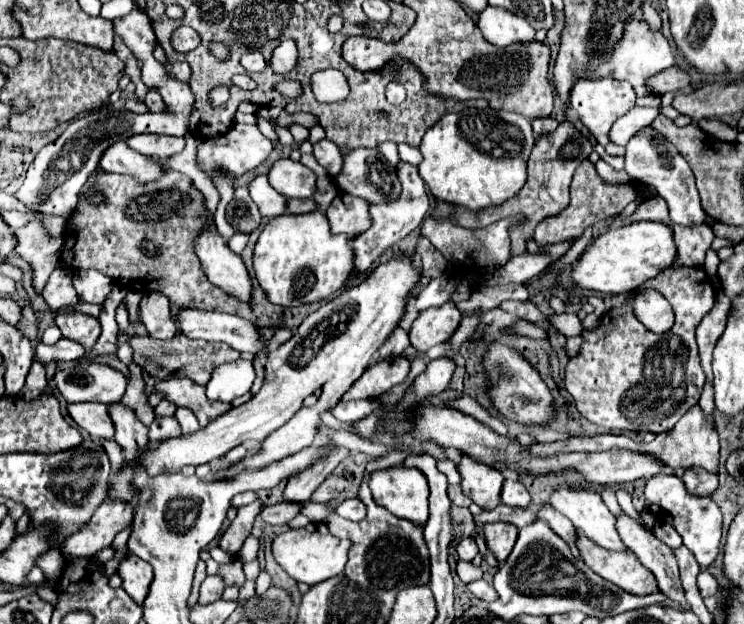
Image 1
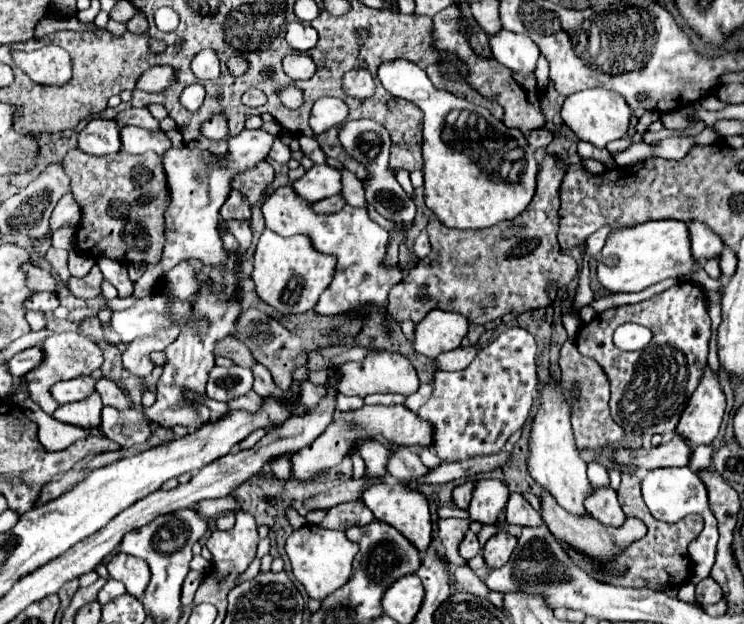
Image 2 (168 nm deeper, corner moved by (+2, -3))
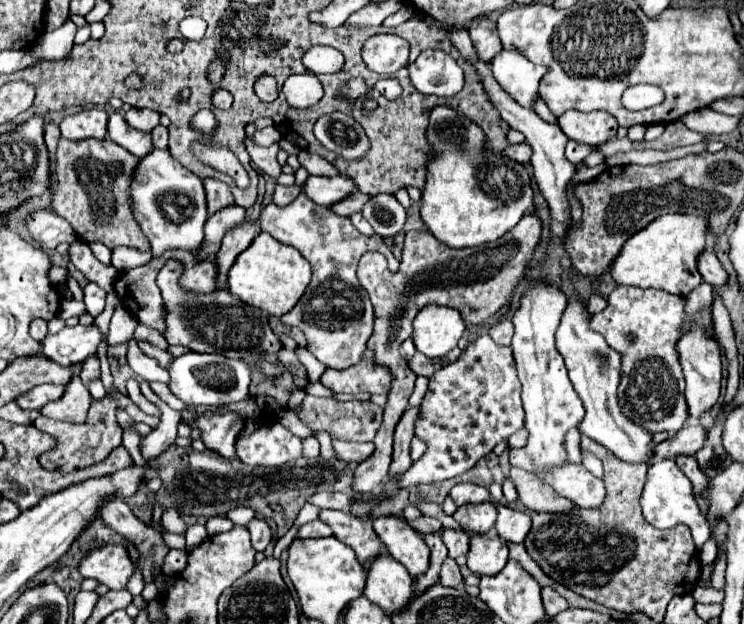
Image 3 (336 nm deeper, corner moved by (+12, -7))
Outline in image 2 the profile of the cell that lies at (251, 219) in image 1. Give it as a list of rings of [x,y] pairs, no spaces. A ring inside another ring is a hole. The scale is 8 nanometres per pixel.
[[[230,190],[228,200],[220,208],[220,216],[222,220],[250,220],[250,204],[246,204],[238,190]]]

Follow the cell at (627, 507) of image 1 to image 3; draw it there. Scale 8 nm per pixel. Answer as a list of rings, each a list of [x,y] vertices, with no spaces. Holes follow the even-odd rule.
[[[582,451],[581,456],[583,466],[595,477],[602,479],[604,470],[601,460],[589,451]]]

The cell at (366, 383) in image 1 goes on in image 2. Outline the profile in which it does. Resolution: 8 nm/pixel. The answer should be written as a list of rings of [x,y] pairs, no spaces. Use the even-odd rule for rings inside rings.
[[[372,350],[366,354],[364,360],[360,362],[348,362],[344,366],[338,368],[338,372],[342,372],[342,380],[338,380],[338,392],[346,394],[346,396],[368,396],[368,394],[376,394],[376,392],[396,392],[396,394],[414,394],[420,386],[418,374],[414,370],[414,366],[410,364],[410,360],[398,352],[390,352],[390,350]]]

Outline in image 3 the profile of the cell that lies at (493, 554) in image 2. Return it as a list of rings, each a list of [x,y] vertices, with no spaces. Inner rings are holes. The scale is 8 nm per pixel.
[[[472,536],[470,552],[468,552],[468,568],[470,572],[484,576],[496,574],[508,562],[508,546],[500,538]]]

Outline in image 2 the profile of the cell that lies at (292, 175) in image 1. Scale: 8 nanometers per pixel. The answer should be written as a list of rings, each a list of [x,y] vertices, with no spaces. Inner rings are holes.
[[[322,164],[322,166],[312,166],[300,180],[292,184],[292,188],[310,204],[324,200],[328,196],[340,194],[342,190],[342,176],[334,168]]]

